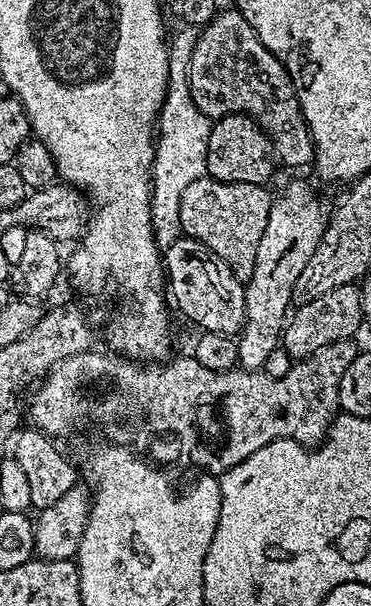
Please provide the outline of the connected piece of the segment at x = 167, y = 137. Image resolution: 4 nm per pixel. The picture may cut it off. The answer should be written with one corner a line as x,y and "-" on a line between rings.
183,25
170,42
170,82
166,91
166,101
156,125
156,147
152,165
152,219
159,249
165,250
172,242
181,240
184,233
180,220
180,200
184,190
192,182
207,175
208,142
212,121
196,106
190,89
190,67
199,29
195,25

